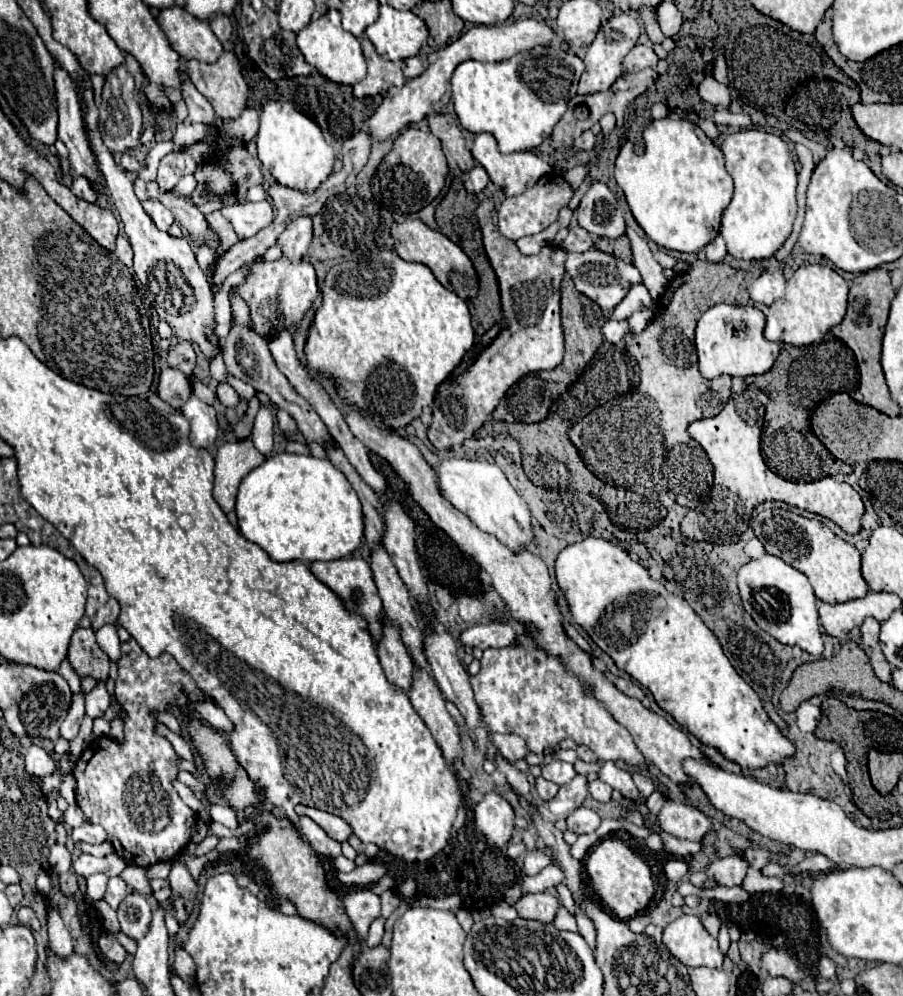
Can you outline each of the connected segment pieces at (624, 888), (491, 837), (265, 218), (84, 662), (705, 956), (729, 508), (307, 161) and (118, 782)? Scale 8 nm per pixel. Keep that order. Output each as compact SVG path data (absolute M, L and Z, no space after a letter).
M602 840L592 850L586 862L586 872L592 880L598 898L616 918L634 918L640 910L648 906L654 896L654 880L648 864L620 840Z
M486 792L484 798L474 808L476 828L486 836L488 844L502 848L514 830L514 810L512 806L498 794Z
M270 200L246 202L246 204L224 204L222 214L232 222L240 240L254 236L258 230L266 228L274 218L274 206Z
M76 628L70 640L68 660L74 672L80 676L80 680L88 676L92 676L94 680L108 678L108 670L110 670L108 654L98 646L96 634L90 628Z
M682 914L674 922L664 928L662 934L664 946L670 950L674 958L678 958L684 966L722 966L722 952L718 948L718 940L714 940L698 920L698 916Z
M732 378L732 398L726 402L724 410L714 418L696 420L688 426L688 434L706 450L714 466L714 484L710 494L684 516L680 524L682 534L690 540L720 540L722 544L732 544L746 530L752 508L764 500L782 500L790 506L816 512L836 522L844 532L856 534L860 530L864 504L850 484L836 482L830 476L814 482L794 482L780 478L766 466L760 452L764 424L762 400L766 400L766 396L760 388L746 384L744 378Z
M278 98L260 110L260 130L256 136L258 158L278 184L296 190L316 190L332 172L334 150L324 142L322 130L308 116L298 112L292 102Z
M130 640L122 644L116 698L128 714L124 720L126 738L118 744L104 736L86 746L74 766L76 802L88 822L100 824L106 830L116 852L120 842L120 856L126 864L146 868L176 858L190 842L190 826L194 822L194 812L172 788L172 780L178 774L176 752L166 738L154 732L156 720L150 712L166 710L168 704L186 708L190 700L204 700L204 692L170 654L150 658L136 640Z

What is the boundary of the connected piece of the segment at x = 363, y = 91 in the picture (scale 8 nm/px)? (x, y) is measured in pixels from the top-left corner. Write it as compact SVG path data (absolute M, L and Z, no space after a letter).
M360 36L362 52L368 64L368 74L364 80L354 84L354 96L356 98L366 98L366 96L376 96L388 90L390 86L402 86L404 84L404 74L402 68L396 66L390 60L384 60L376 54L372 42L366 36Z

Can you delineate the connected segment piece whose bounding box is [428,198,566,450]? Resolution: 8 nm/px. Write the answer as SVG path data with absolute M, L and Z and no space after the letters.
M484 198L476 210L482 236L484 236L484 250L488 254L488 260L496 272L498 286L500 286L500 302L502 302L502 314L504 314L504 328L498 332L498 336L490 342L490 346L482 348L476 356L476 360L468 366L464 374L452 374L446 378L434 396L434 418L428 430L428 440L436 450L446 450L452 446L460 446L464 440L472 438L474 432L490 418L494 408L504 398L508 388L520 380L522 376L538 370L552 370L562 362L564 356L564 338L562 338L562 326L560 326L560 282L564 278L564 258L566 250L564 248L554 248L554 246L544 246L540 254L536 256L524 256L516 248L514 240L504 238L498 228L494 226L492 220L494 214L494 200Z

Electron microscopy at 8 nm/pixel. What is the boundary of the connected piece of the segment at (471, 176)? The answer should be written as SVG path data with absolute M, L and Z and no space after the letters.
M476 164L476 166L468 172L464 186L466 186L468 192L478 194L478 192L482 192L482 190L486 188L486 184L488 184L488 174L486 174L486 170L484 170L480 164Z

